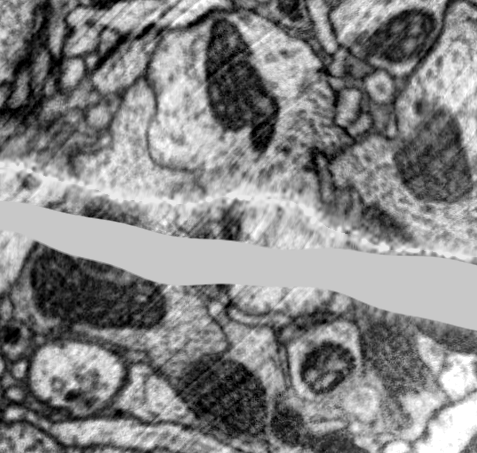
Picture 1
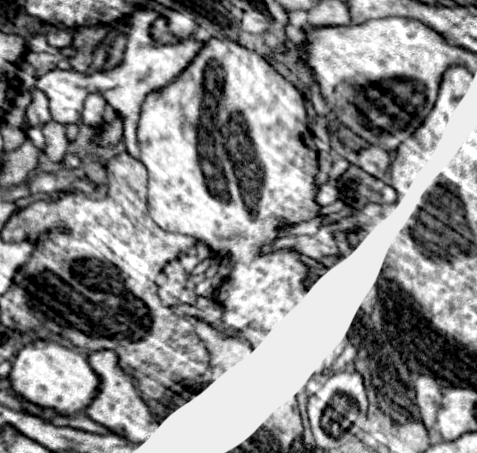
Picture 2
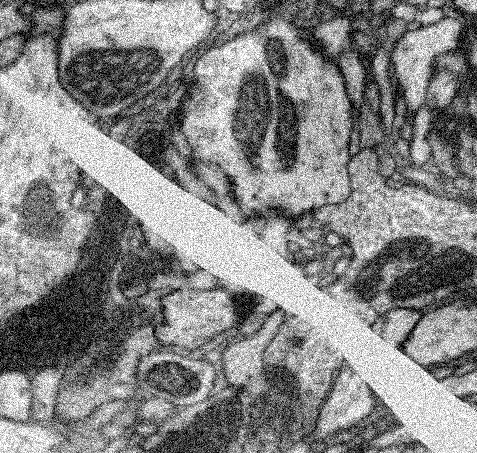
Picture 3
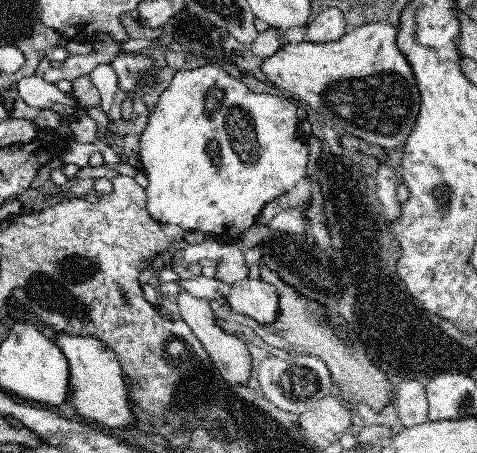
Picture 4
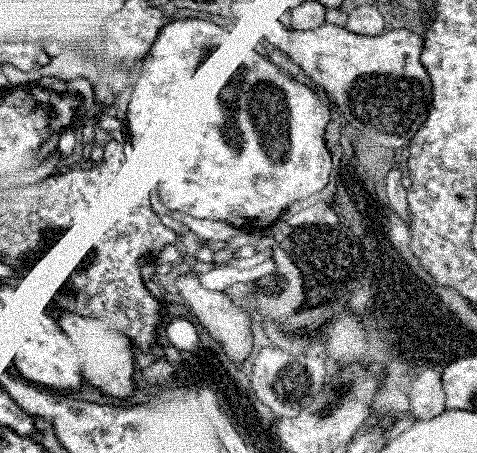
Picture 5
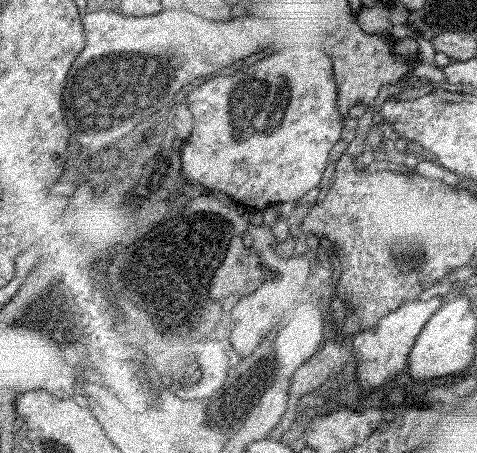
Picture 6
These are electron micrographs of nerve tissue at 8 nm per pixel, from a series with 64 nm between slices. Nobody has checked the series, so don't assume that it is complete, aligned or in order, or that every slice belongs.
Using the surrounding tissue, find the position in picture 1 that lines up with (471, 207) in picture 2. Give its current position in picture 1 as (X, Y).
(466, 144)

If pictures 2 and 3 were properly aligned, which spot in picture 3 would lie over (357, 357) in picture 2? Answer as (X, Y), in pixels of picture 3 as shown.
(136, 341)

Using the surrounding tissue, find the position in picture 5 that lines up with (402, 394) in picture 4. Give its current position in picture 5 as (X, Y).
(414, 382)

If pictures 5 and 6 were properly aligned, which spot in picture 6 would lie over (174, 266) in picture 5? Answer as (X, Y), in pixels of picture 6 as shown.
(308, 257)

